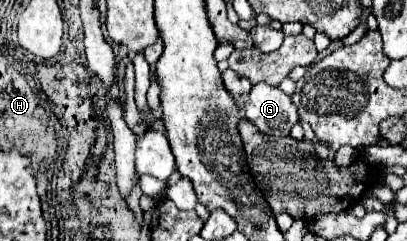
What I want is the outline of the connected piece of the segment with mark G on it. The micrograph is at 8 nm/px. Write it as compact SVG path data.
M256 84L250 90L248 102L244 104L244 114L246 120L250 120L262 134L272 138L290 136L292 126L300 120L290 96L268 84Z

